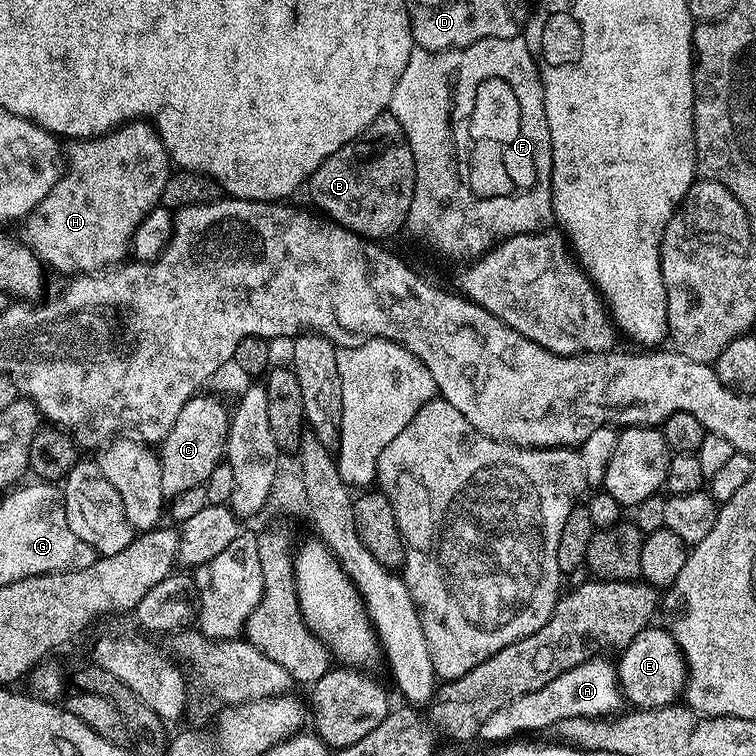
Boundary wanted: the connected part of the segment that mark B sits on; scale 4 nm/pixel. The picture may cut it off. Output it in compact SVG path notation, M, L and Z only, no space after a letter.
M388 110L374 118L372 124L360 136L348 144L343 144L337 152L325 158L306 181L306 188L312 191L313 202L321 208L319 211L331 223L347 228L357 236L363 236L373 242L384 242L387 236L394 235L405 225L415 185L416 163L410 150L410 142L398 118L394 118Z

